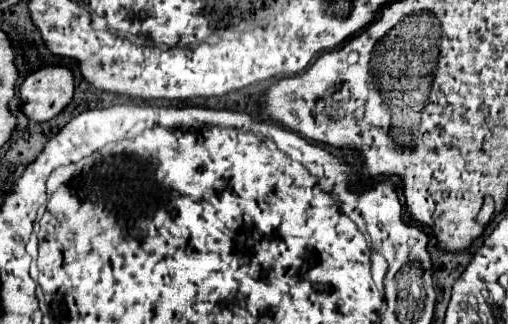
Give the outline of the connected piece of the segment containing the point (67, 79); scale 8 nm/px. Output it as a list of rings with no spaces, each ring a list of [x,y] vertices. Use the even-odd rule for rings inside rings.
[[[49,64],[33,72],[21,84],[25,114],[31,120],[45,122],[57,116],[73,98],[75,74],[65,64]]]

